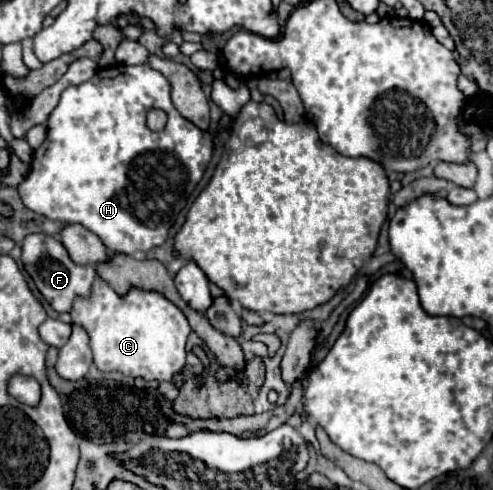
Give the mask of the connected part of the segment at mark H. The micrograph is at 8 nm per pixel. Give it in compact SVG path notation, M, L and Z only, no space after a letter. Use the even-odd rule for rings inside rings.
M142 63L142 65L114 65L114 67L108 67L108 69L100 69L92 79L80 83L80 85L72 85L68 87L62 97L60 97L60 103L54 107L54 111L50 113L48 121L46 121L46 141L42 145L42 153L40 155L32 155L32 163L30 163L30 173L26 175L26 179L18 185L18 193L20 193L20 199L22 203L32 209L34 213L46 217L46 219L52 219L52 221L58 221L62 225L70 225L70 223L80 223L84 225L88 231L92 231L94 235L100 237L100 241L108 247L108 251L118 251L118 253L146 253L150 251L152 247L158 247L166 241L168 237L168 229L172 227L172 223L176 221L178 213L184 209L186 205L186 197L194 191L194 187L198 185L198 181L202 179L204 175L204 169L208 165L212 157L212 135L208 131L202 131L198 129L194 123L190 123L188 119L184 119L172 105L172 99L170 99L170 83L168 79L152 69L150 65ZM150 109L164 109L168 113L168 123L162 131L154 133L146 127L146 113Z

